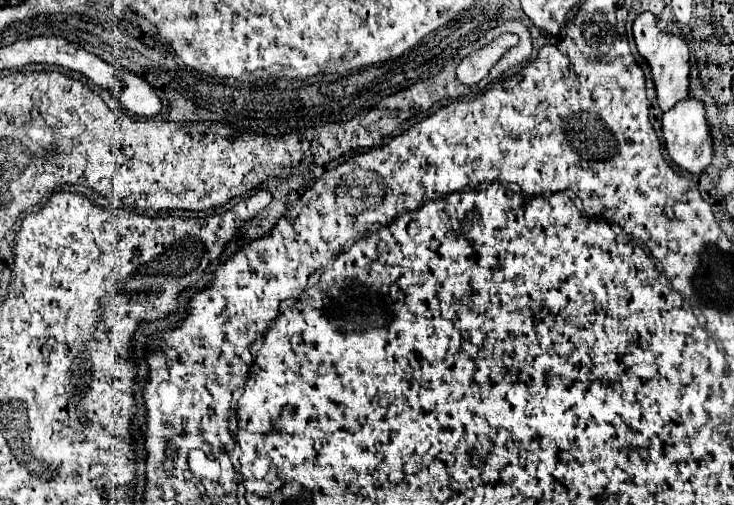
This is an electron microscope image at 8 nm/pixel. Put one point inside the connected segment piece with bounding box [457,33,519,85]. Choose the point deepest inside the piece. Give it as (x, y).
(477, 64)

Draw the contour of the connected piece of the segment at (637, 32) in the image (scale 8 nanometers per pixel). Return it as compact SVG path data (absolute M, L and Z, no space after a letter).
M641 13L633 21L633 39L637 45L639 55L647 61L655 91L657 91L657 105L661 111L669 111L675 103L683 101L689 97L689 45L675 35L665 35L657 29L655 25L655 15L653 13Z

